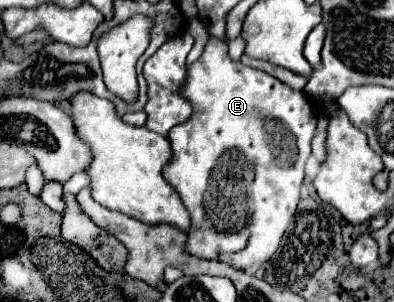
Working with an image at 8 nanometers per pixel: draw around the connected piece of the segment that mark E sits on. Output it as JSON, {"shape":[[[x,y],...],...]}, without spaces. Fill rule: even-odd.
{"shape":[[[208,36],[204,54],[188,68],[188,78],[180,94],[190,102],[194,114],[168,134],[172,158],[164,166],[164,178],[180,194],[180,200],[190,212],[192,226],[188,230],[186,252],[204,260],[226,262],[238,270],[256,270],[278,250],[296,214],[304,164],[310,156],[310,142],[316,130],[316,114],[304,92],[288,88],[262,70],[230,60],[228,42],[216,36]],[[250,238],[254,242],[266,238],[268,248],[246,248]]]}

